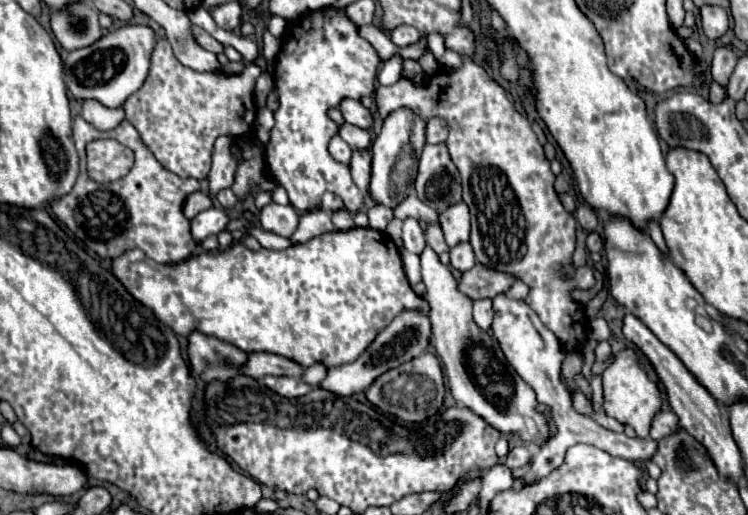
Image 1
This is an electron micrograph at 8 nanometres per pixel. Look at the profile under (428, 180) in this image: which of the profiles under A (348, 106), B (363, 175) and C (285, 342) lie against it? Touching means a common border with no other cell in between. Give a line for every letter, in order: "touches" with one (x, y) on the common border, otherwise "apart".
A: apart
B: apart
C: apart

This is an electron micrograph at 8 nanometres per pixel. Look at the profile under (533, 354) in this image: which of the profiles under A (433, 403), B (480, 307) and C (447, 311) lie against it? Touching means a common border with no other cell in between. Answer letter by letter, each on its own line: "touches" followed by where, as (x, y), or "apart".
A: apart
B: touches (493, 314)
C: touches (513, 366)

